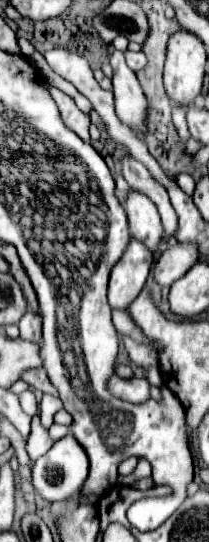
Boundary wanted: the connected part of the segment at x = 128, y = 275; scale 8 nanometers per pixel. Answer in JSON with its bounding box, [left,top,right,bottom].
[109,238,153,310]

